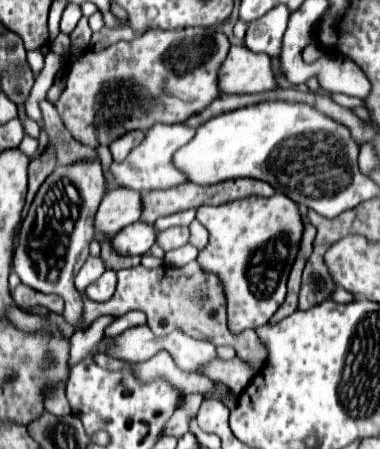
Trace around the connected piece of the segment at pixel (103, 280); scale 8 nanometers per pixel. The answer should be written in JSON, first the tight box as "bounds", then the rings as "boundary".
{"bounds":[86,269,116,301],"boundary":[[[112,269],[112,271],[106,271],[96,283],[88,285],[86,295],[92,301],[108,301],[114,295],[114,289],[116,289],[116,271]]]}

